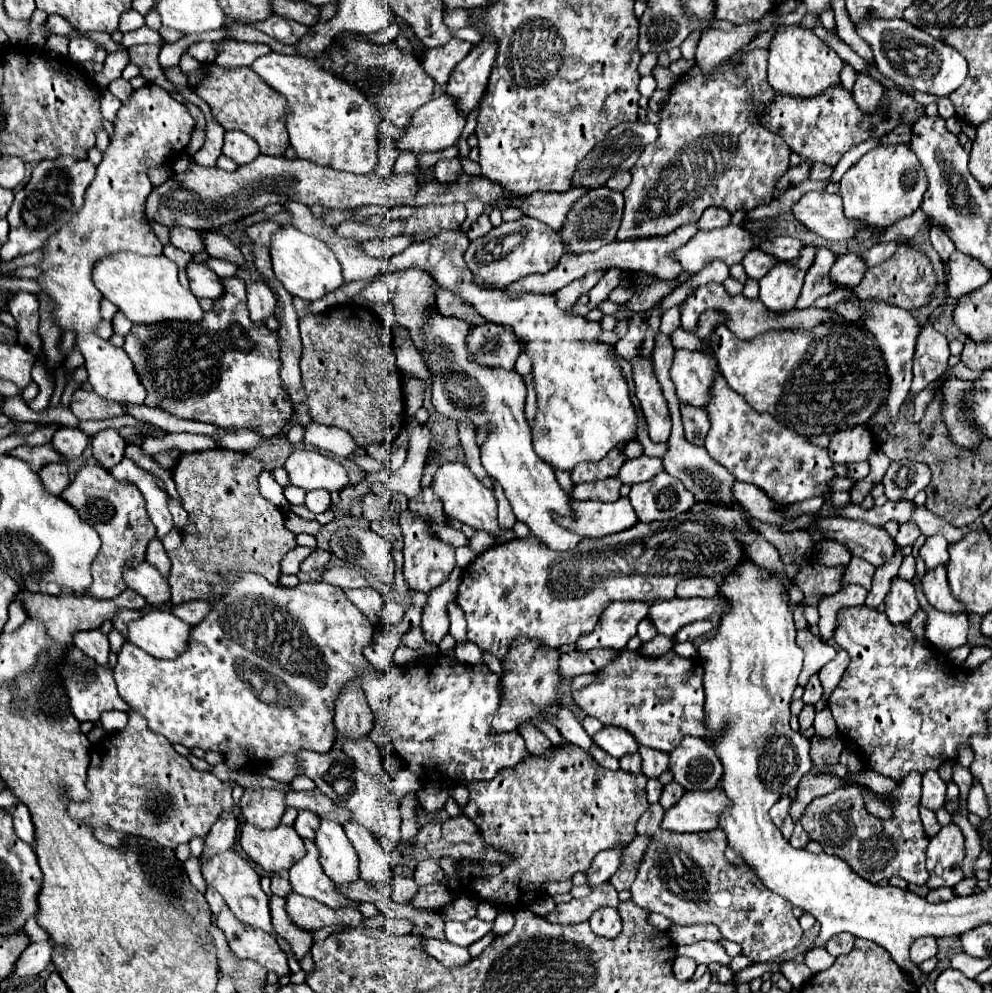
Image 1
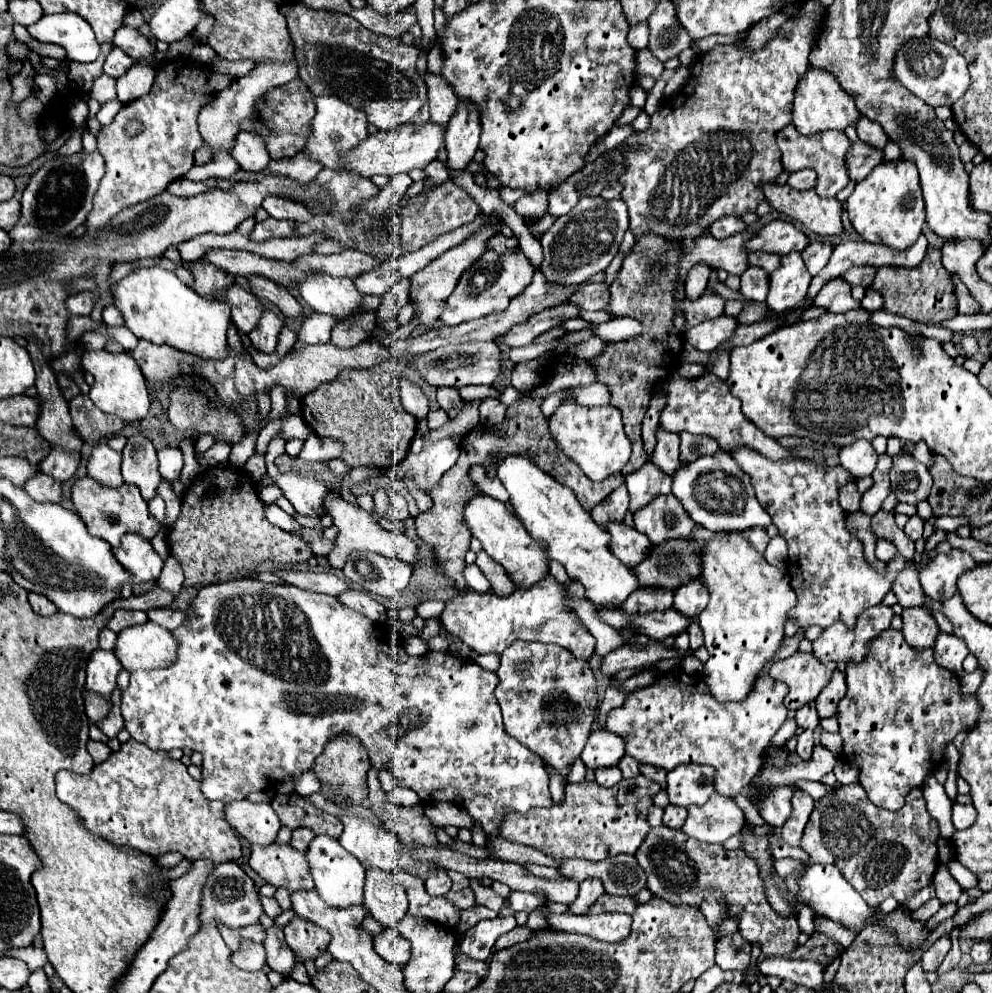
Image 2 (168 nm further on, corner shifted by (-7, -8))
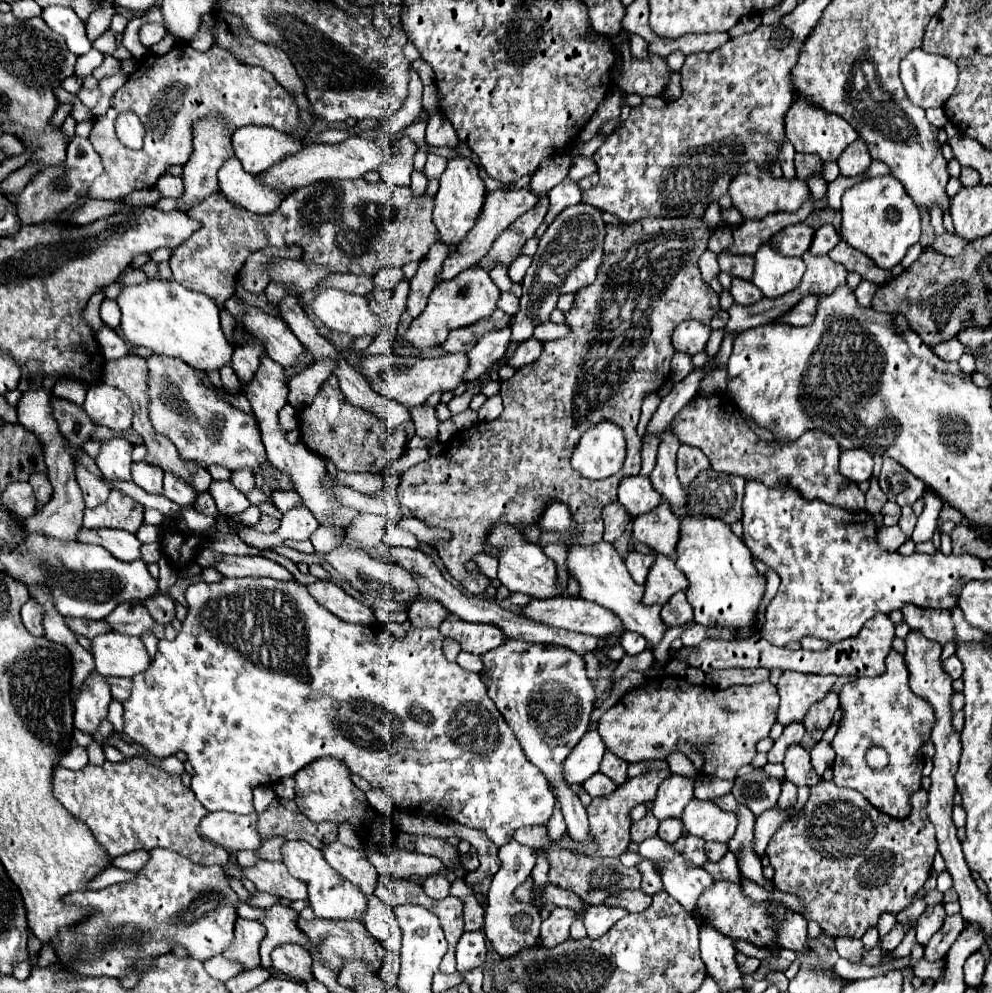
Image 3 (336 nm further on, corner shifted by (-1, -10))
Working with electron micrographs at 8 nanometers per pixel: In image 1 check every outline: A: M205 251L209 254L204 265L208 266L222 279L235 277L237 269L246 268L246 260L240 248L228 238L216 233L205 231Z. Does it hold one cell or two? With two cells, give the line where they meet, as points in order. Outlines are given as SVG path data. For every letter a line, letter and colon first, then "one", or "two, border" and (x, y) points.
A: two, border (210, 257), (225, 259), (237, 268)

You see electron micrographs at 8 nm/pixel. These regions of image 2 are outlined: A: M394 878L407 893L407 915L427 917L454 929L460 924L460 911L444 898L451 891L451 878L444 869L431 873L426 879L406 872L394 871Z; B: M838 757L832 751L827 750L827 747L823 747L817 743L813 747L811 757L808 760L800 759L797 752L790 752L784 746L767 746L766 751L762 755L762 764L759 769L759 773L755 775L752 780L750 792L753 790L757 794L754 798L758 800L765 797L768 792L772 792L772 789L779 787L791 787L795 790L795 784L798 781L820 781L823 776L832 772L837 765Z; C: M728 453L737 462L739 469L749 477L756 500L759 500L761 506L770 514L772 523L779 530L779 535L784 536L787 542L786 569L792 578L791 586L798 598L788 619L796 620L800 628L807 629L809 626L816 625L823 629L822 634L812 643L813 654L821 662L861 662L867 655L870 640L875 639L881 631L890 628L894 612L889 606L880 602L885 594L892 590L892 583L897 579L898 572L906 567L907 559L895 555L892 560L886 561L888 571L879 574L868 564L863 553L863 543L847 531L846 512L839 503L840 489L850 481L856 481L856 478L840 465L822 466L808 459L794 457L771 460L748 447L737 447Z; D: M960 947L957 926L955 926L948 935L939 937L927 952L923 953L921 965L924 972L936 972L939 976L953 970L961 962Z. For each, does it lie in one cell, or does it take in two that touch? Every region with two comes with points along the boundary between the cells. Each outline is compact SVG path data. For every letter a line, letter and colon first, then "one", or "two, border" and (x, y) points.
A: two, border (424, 879), (424, 888), (430, 894), (443, 896)
B: one
C: two, border (879, 603), (867, 607), (850, 627), (841, 621), (836, 621), (823, 629)
D: two, border (948, 935), (950, 947), (936, 971)

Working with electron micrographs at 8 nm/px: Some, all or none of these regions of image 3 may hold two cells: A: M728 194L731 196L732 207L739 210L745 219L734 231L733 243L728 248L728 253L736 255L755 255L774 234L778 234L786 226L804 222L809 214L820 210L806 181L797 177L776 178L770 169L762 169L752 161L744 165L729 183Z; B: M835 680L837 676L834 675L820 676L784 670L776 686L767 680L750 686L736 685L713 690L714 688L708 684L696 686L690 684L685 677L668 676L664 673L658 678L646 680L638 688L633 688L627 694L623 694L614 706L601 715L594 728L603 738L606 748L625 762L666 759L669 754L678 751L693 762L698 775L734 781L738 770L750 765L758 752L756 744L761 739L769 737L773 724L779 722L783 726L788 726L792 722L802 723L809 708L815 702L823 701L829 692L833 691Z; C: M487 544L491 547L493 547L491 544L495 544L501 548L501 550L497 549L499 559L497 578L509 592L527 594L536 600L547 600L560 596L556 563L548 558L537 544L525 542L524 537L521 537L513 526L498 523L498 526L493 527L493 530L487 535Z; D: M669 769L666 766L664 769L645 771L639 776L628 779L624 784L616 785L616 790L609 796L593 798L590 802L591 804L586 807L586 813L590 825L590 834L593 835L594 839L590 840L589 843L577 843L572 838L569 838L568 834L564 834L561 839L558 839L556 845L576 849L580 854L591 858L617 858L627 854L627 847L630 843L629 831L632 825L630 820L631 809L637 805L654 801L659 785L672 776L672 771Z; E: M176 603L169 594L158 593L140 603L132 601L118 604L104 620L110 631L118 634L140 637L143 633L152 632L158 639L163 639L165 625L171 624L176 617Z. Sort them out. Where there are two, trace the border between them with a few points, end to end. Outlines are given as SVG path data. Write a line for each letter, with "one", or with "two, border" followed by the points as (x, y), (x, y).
A: two, border (810, 194), (794, 212), (776, 212), (770, 213), (765, 217), (745, 219)
B: two, border (776, 686), (776, 693), (779, 699), (775, 714), (776, 721)
C: one
D: one
E: two, border (139, 603), (156, 621), (164, 625)

